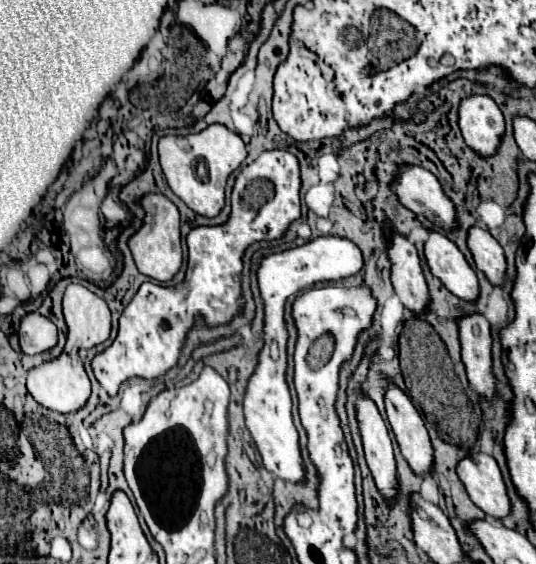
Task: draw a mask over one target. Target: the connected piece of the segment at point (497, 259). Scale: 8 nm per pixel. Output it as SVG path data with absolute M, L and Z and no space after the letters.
M472 227L468 235L468 247L474 255L476 267L484 271L488 281L496 287L506 283L506 257L500 243L482 227Z

